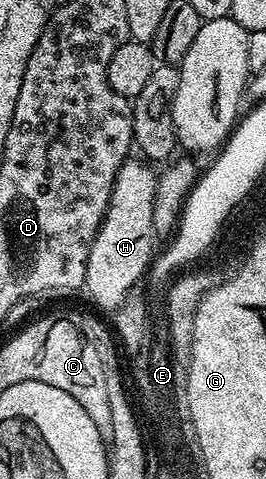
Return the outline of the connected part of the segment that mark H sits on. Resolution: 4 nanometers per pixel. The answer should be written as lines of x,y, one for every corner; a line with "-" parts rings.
129,158
128,162
120,167
116,174
116,180
112,186
110,205
104,214
104,220
96,231
94,241
90,245
90,257
86,261
86,277
83,290
88,291
92,303
109,313
115,312
118,307
133,294
132,286
149,274
149,267
154,262
154,250
152,246
158,242
158,236
154,229
154,193
156,192
157,172
151,171
147,162
139,158

